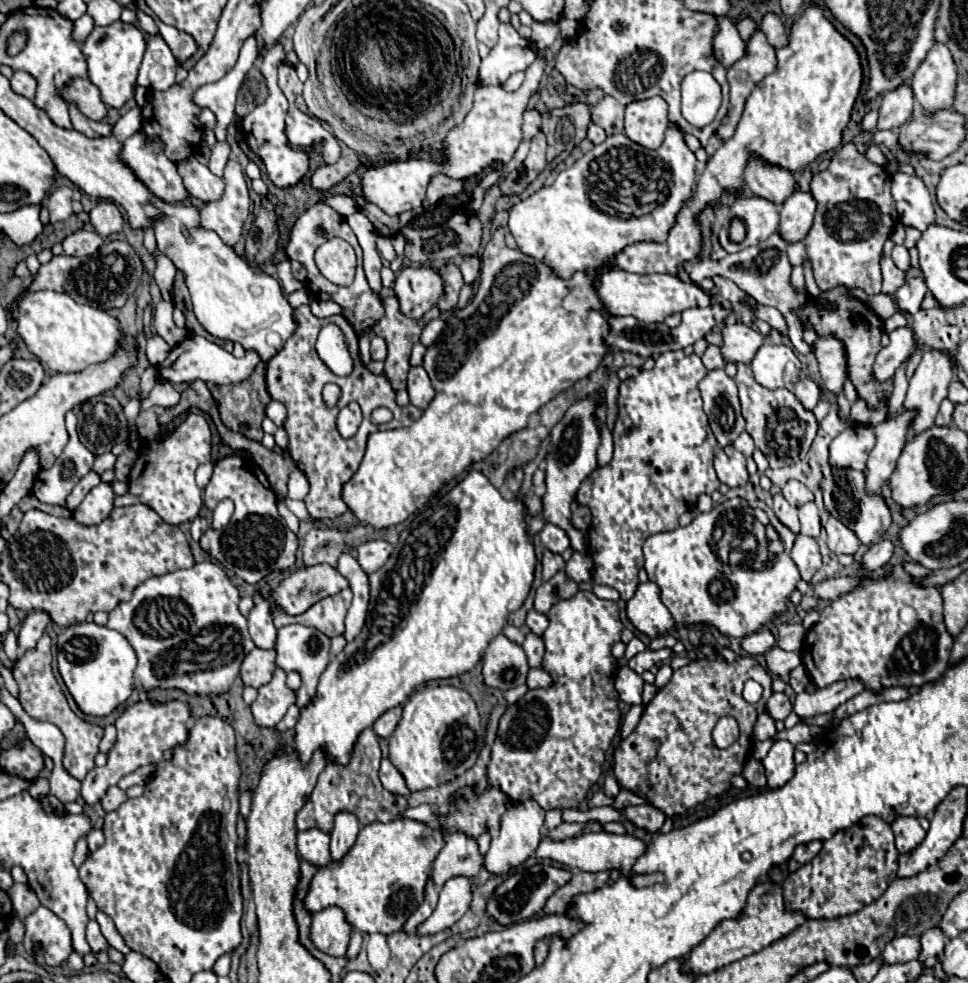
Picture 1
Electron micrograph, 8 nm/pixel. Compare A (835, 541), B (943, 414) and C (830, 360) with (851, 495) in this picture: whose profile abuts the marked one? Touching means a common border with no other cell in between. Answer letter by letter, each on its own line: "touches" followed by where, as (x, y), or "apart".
A: touches (847, 527)
B: apart
C: apart

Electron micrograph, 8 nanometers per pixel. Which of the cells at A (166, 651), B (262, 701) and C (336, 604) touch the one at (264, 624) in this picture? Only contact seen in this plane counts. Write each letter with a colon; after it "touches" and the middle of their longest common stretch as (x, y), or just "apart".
A: touches (249, 632)
B: apart
C: touches (273, 621)

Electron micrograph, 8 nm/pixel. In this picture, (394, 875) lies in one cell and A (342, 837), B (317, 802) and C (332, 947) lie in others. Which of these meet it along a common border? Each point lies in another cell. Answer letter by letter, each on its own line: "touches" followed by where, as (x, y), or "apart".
A: touches (349, 848)
B: touches (381, 821)
C: touches (340, 910)

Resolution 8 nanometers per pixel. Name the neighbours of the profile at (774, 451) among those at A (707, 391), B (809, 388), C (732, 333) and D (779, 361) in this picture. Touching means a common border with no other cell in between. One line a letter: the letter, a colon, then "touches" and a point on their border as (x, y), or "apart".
A: touches (740, 404)
B: touches (800, 402)
C: touches (743, 363)
D: touches (763, 385)

